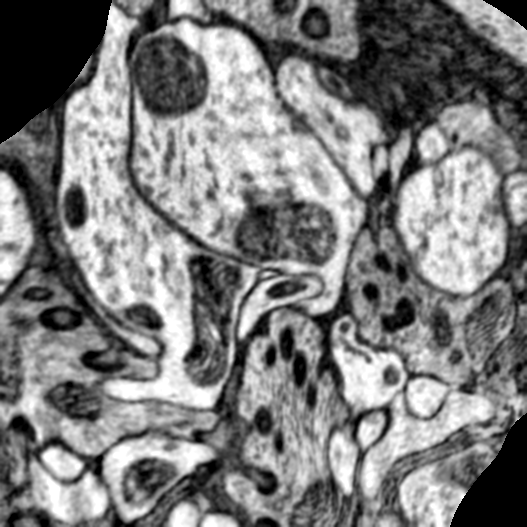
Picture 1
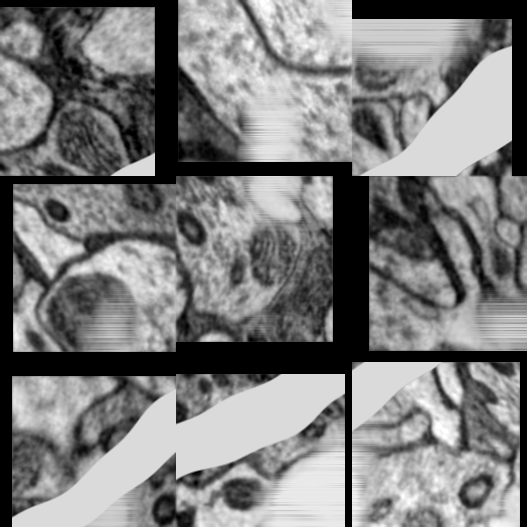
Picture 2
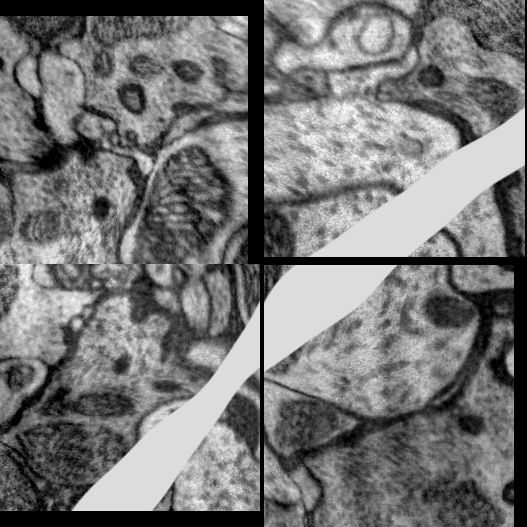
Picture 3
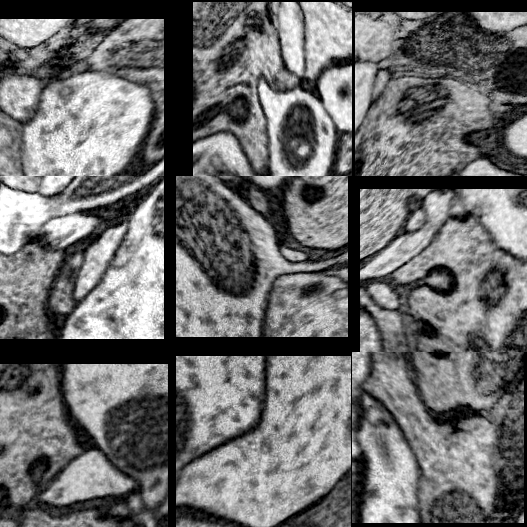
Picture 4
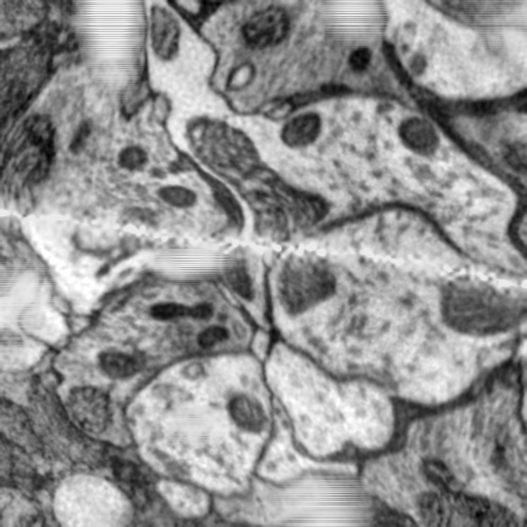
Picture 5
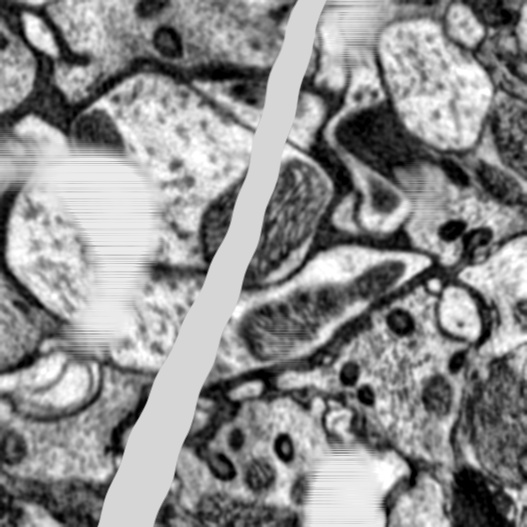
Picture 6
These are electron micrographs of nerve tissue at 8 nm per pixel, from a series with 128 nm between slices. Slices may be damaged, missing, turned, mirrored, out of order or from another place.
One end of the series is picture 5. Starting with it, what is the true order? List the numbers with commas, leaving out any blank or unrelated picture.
5, 1, 2, 4, 6, 3

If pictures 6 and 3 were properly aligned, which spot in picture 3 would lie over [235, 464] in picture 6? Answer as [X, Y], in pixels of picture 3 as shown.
[177, 54]

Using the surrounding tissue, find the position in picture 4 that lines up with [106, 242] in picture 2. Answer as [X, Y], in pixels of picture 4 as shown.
[72, 426]

